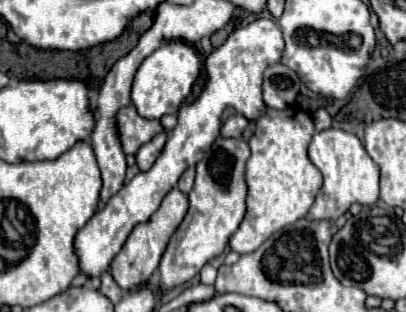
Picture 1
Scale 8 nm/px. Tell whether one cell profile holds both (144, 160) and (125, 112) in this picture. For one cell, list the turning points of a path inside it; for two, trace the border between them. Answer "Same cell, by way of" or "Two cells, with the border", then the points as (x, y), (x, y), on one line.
Two cells, with the border (135, 155), (144, 143), (151, 141), (163, 130)

